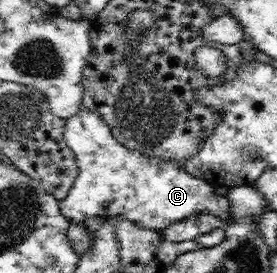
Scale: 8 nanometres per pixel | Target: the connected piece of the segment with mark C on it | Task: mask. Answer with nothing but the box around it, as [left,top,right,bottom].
[59,107,230,232]

